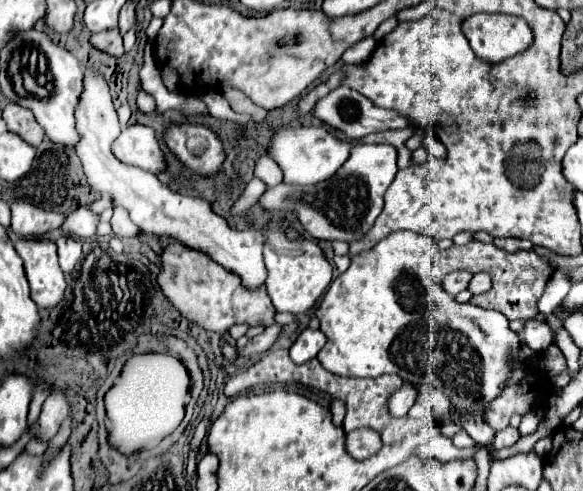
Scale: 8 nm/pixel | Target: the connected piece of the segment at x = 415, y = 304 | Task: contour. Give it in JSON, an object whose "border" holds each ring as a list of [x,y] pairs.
{"border":[[[391,232],[371,250],[351,256],[351,266],[331,282],[333,286],[329,286],[315,312],[321,322],[321,332],[327,336],[327,344],[317,358],[323,368],[339,376],[375,378],[381,374],[399,374],[405,382],[415,386],[431,384],[443,390],[451,404],[465,410],[465,418],[461,420],[465,432],[475,442],[489,442],[495,430],[485,424],[481,406],[467,404],[493,400],[505,384],[521,380],[521,374],[517,372],[521,360],[519,336],[509,328],[507,318],[501,316],[501,312],[483,310],[473,304],[459,304],[451,298],[441,288],[439,278],[431,274],[435,260],[439,260],[437,242],[415,232]]]}

